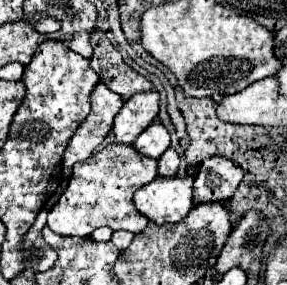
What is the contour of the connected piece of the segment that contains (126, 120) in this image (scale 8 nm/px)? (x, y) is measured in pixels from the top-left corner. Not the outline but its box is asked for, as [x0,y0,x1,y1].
[113,91,159,143]

